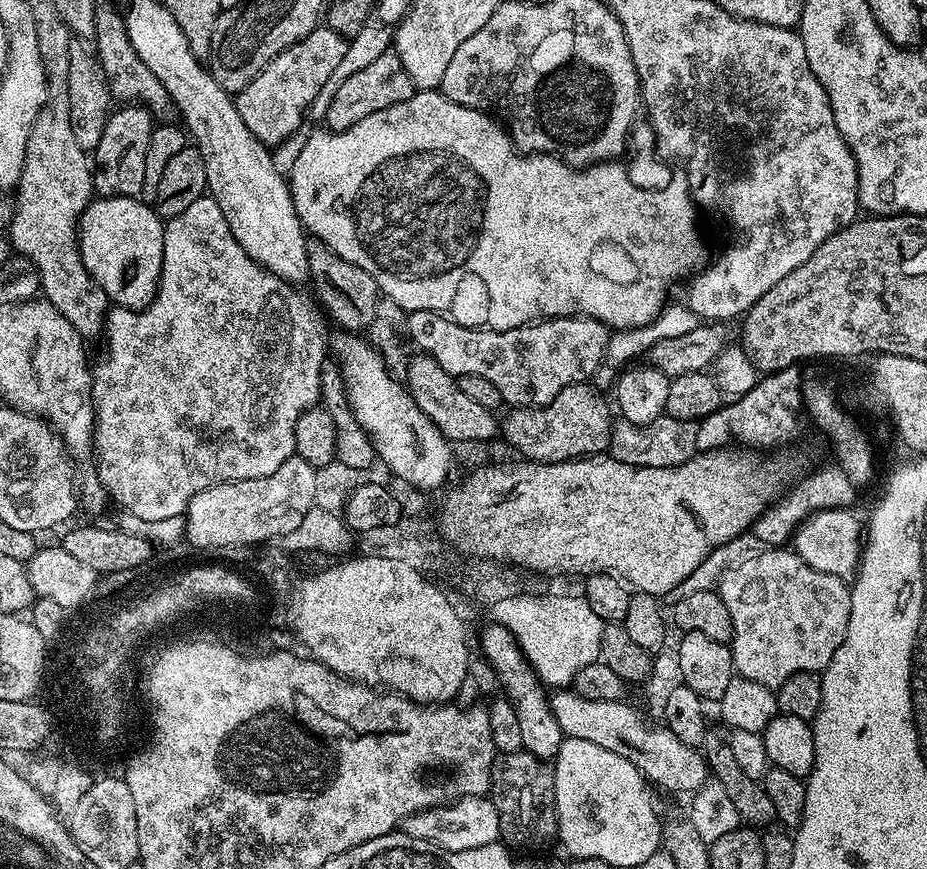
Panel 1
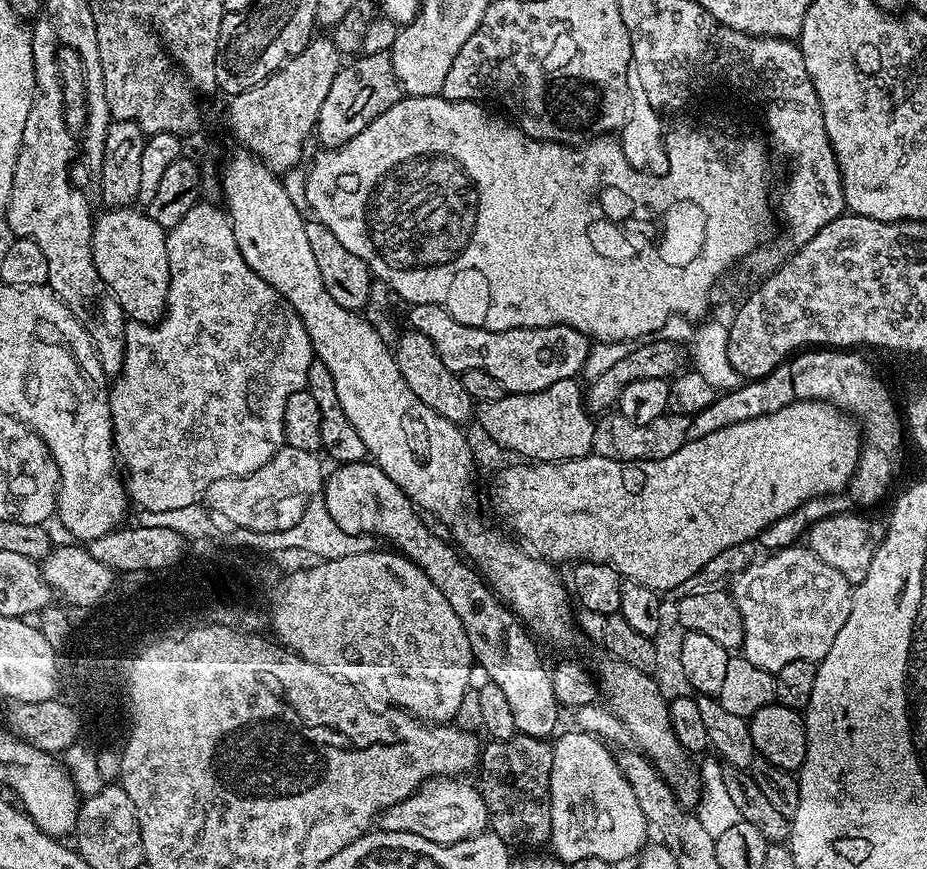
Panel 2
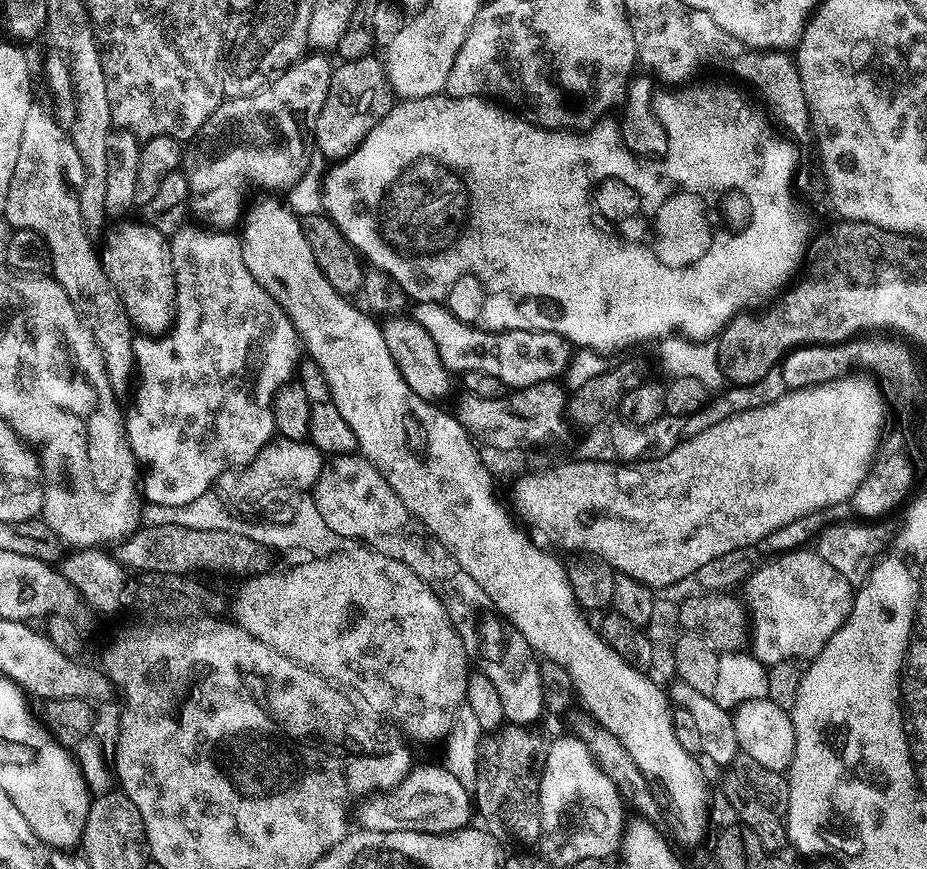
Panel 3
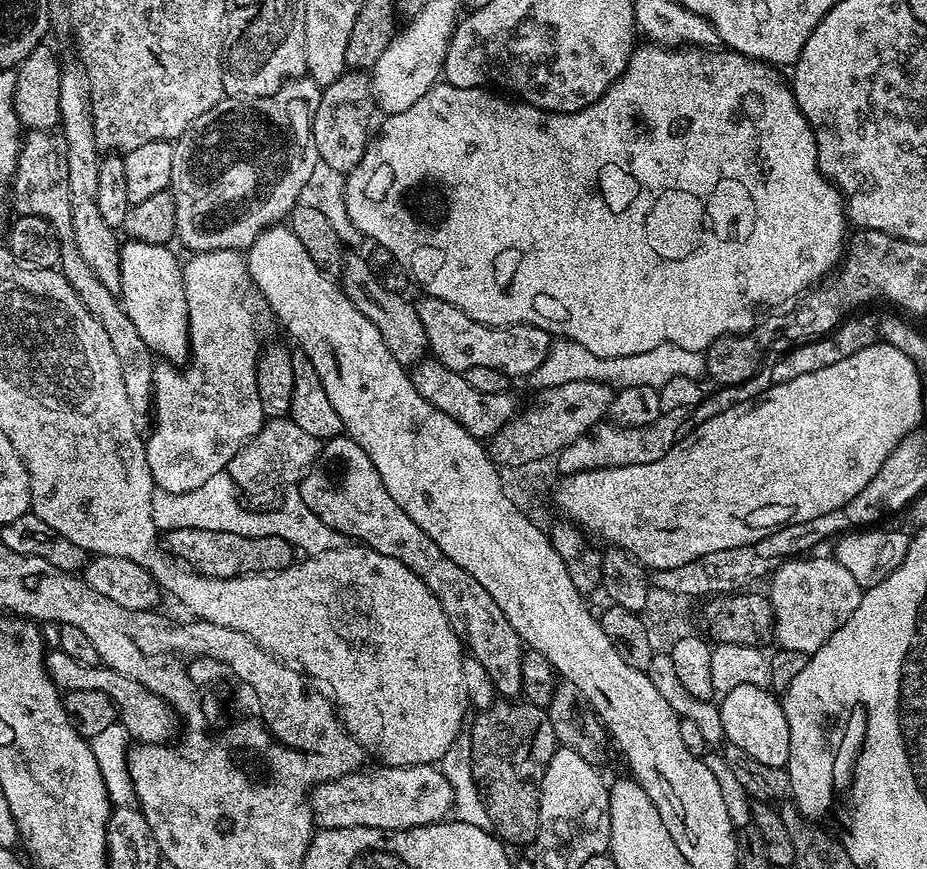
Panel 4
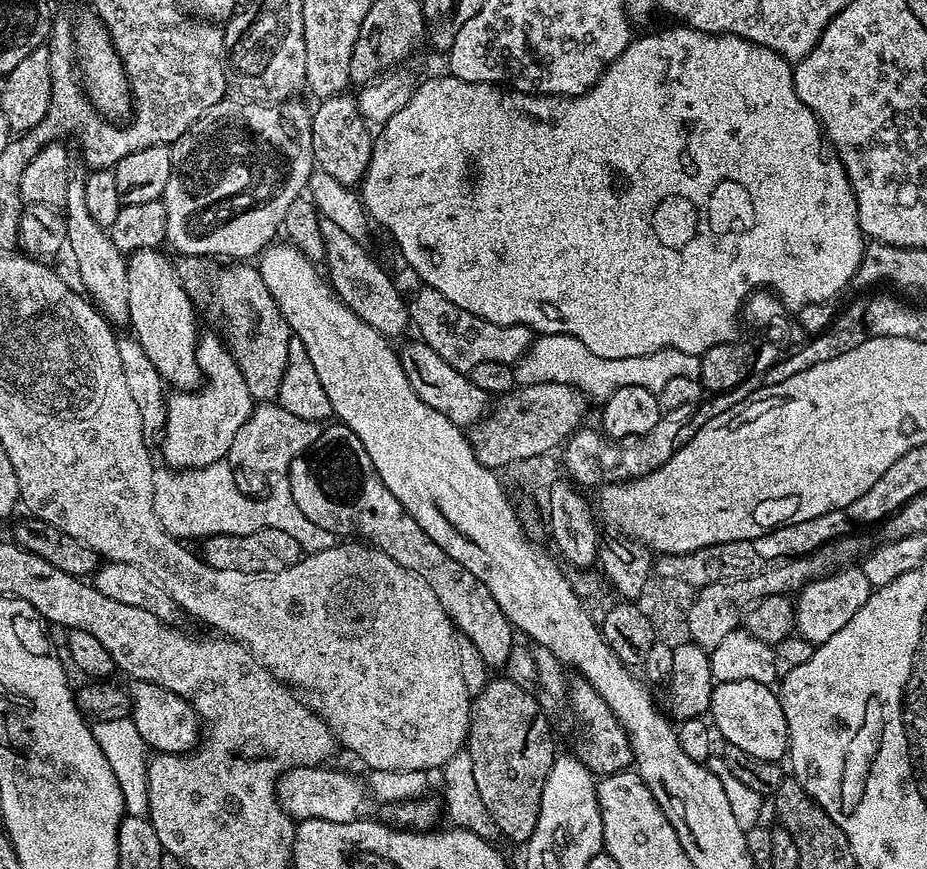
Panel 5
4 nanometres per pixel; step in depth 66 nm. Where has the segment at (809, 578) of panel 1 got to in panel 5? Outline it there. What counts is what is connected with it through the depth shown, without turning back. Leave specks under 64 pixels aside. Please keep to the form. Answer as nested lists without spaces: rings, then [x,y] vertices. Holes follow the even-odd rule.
[[[860,566],[837,568],[828,576],[809,580],[799,589],[794,600],[795,631],[814,646],[830,642],[830,638],[834,638],[834,634],[838,634],[838,630],[842,630],[842,626],[846,626],[846,622],[850,622],[850,618],[854,618],[854,614],[862,610],[862,606],[866,606],[873,591],[872,583],[866,578],[864,569]]]

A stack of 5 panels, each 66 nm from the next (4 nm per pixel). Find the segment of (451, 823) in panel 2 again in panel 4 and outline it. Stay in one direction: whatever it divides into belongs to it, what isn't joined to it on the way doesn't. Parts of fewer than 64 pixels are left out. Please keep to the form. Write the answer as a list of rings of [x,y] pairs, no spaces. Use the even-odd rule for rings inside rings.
[[[409,764],[403,768],[375,767],[352,772],[337,780],[328,780],[312,789],[312,817],[320,828],[402,830],[438,824],[453,811],[450,783],[436,764]]]

